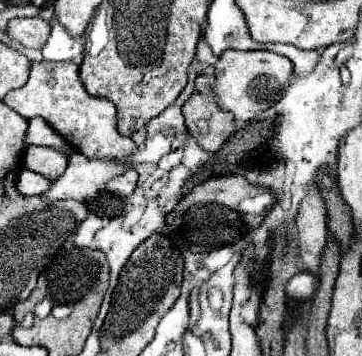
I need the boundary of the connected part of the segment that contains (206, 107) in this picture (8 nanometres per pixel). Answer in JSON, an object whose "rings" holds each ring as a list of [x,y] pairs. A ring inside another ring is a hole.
{"rings":[[[199,74],[195,80],[195,94],[191,94],[183,106],[189,134],[207,152],[217,152],[223,142],[235,132],[233,114],[221,110],[215,104],[213,84],[215,76]]]}

